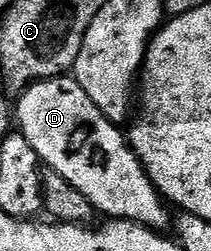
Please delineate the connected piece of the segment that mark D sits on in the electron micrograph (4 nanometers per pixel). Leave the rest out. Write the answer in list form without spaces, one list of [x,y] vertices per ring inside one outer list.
[[[74,76],[37,81],[18,94],[17,101],[18,132],[29,139],[40,162],[50,172],[61,175],[61,179],[69,179],[69,183],[89,199],[92,210],[99,212],[100,209],[104,218],[132,221],[147,229],[167,231],[172,228],[172,210],[143,170],[124,130],[97,111],[97,103],[81,91],[81,83],[77,83]]]

